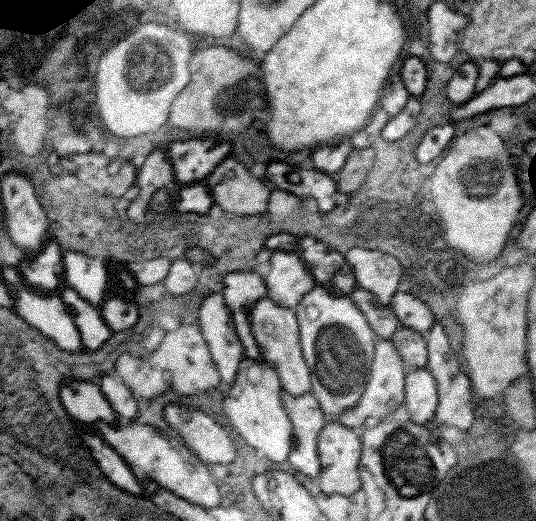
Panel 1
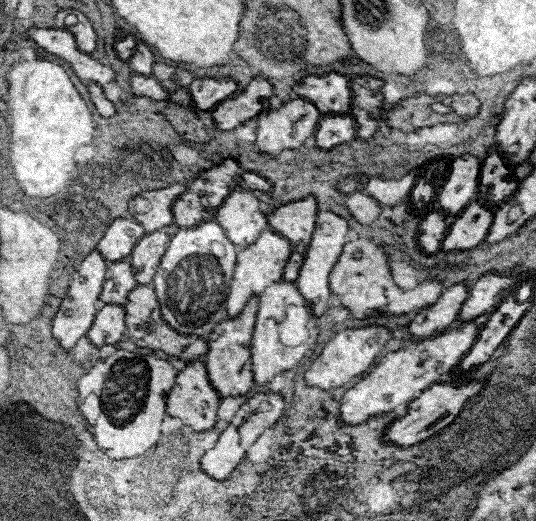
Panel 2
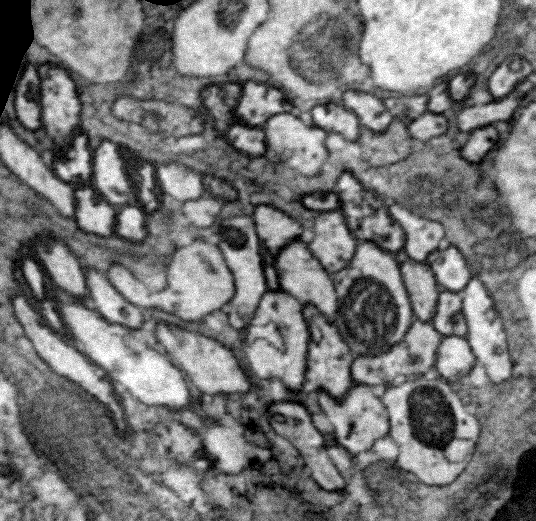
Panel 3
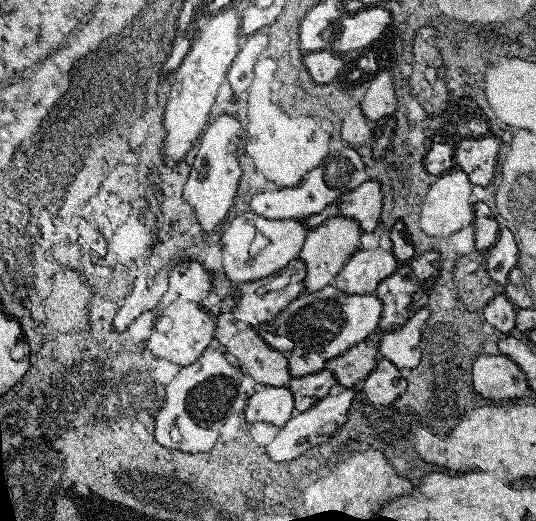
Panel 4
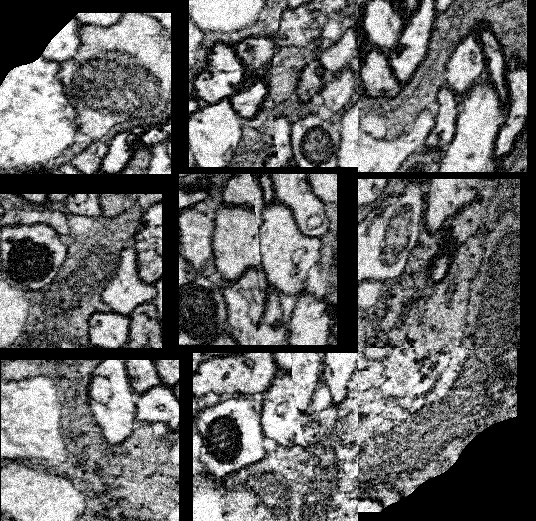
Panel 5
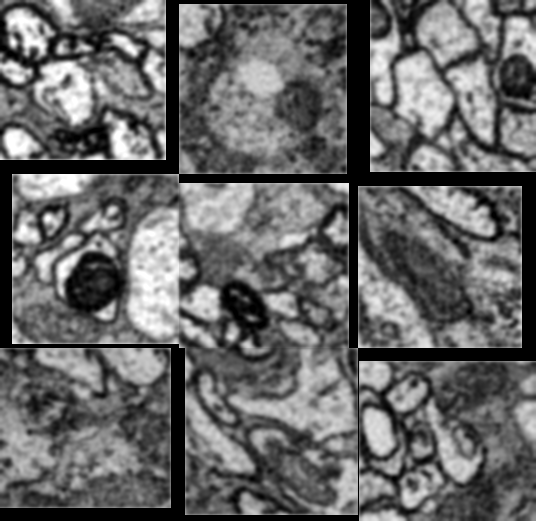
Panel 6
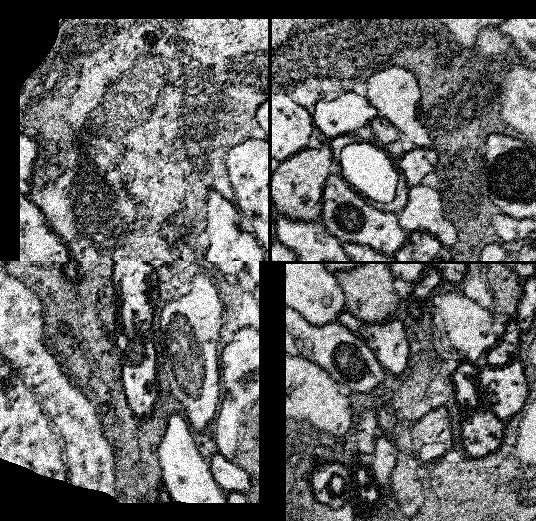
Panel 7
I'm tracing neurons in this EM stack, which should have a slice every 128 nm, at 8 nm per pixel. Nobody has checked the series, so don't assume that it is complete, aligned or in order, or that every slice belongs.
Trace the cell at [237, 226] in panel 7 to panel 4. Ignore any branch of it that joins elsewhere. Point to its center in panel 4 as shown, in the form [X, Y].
[186, 290]

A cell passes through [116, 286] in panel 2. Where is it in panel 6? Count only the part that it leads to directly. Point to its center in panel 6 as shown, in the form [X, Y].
[419, 440]

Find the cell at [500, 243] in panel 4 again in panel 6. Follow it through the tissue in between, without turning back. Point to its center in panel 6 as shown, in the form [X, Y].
[124, 44]

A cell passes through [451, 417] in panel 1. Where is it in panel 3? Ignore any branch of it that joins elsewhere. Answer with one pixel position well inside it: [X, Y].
[487, 341]

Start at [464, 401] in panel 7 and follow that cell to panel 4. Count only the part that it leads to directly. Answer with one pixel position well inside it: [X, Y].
[438, 158]

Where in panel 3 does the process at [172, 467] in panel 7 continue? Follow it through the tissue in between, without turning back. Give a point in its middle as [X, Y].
[147, 375]

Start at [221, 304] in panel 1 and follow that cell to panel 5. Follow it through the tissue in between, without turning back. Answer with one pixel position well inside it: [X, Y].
[315, 143]

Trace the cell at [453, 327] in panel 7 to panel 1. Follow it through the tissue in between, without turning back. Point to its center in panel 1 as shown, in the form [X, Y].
[242, 195]

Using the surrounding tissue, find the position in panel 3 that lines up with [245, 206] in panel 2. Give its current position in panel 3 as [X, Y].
[329, 233]

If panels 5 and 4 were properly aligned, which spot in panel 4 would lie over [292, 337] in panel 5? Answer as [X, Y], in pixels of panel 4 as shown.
[209, 295]

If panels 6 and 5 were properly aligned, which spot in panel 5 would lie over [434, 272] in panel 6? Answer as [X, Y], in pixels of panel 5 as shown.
[489, 309]

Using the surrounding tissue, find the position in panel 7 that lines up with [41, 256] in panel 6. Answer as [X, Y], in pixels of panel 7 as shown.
[515, 231]

